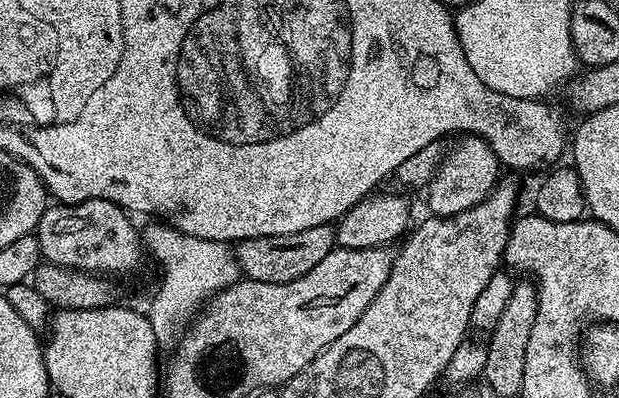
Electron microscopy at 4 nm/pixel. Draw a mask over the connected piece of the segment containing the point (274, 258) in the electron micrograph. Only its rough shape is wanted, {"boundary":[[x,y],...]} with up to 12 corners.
{"boundary":[[333,224],[236,245],[240,275],[295,282],[335,246]]}

